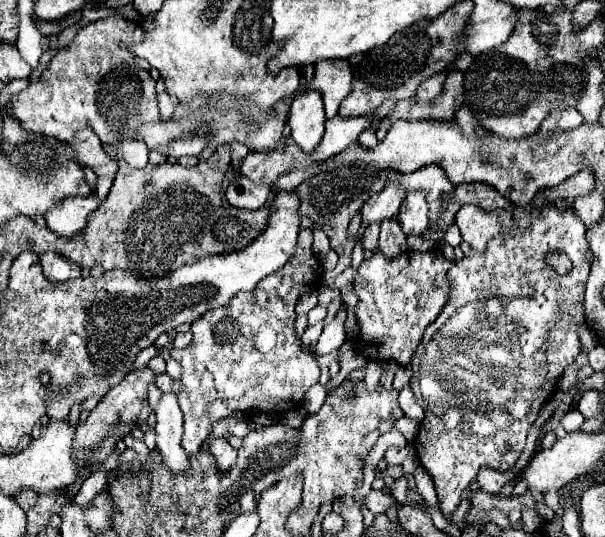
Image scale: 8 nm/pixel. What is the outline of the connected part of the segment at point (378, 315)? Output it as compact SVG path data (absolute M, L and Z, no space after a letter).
M380 249L372 259L364 259L354 277L354 293L358 295L356 317L360 321L360 351L374 361L394 359L408 365L412 353L422 341L424 329L440 315L448 303L450 281L448 269L452 261L444 259L440 251L404 251L388 259Z

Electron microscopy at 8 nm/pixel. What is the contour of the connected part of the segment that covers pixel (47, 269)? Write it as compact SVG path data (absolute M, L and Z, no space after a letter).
M42 253L40 255L40 263L44 269L44 275L52 281L52 283L60 283L60 281L68 281L68 279L76 279L80 277L80 267L72 261L68 261L66 257L60 257L58 253Z

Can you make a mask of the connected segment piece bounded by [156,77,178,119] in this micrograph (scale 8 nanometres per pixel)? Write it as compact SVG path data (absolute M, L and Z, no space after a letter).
M162 77L158 79L156 91L158 91L158 107L160 107L160 115L162 115L162 119L170 119L170 117L172 117L172 111L174 111L174 107L176 107L176 103L178 103L178 99L172 97L172 95L168 95L166 83L162 81Z

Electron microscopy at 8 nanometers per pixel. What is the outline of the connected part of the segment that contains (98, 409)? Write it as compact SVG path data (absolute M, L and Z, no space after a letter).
M144 369L140 373L130 373L124 381L120 381L116 387L112 387L104 397L102 401L90 411L90 417L86 419L86 423L80 423L78 429L76 429L76 457L82 457L84 451L96 447L98 441L110 437L108 431L112 425L116 423L128 423L128 425L134 425L138 415L140 415L140 407L142 407L142 401L148 397L148 385L154 383L156 375L152 373L152 369Z

